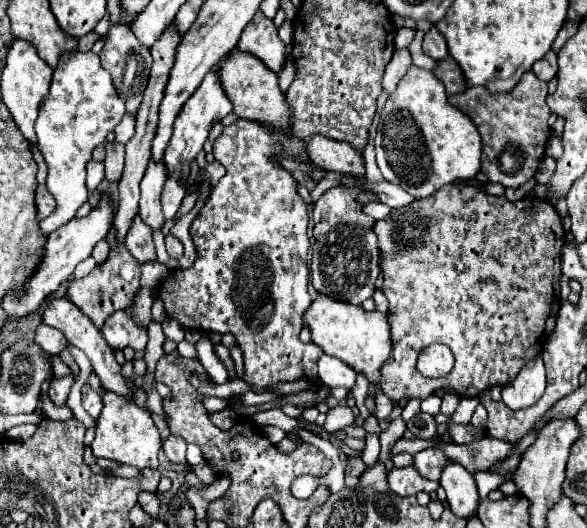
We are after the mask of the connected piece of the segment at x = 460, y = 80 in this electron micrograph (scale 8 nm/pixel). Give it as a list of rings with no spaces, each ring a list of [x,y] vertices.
[[[447,57],[447,59],[439,61],[439,65],[435,67],[435,71],[433,71],[433,73],[443,81],[443,85],[445,85],[445,89],[447,89],[447,95],[461,93],[461,91],[465,91],[465,89],[467,89],[465,75],[463,75],[463,71],[461,71],[459,63],[457,63],[457,61],[453,61],[451,57]]]

